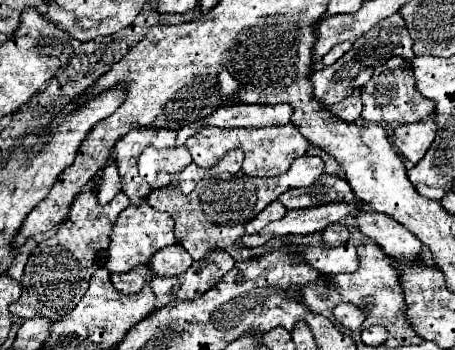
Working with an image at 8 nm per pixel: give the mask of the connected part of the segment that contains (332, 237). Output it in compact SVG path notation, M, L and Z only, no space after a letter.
M332 223L324 229L322 237L324 237L324 243L328 247L338 247L338 245L348 241L348 227L344 227L342 223Z

